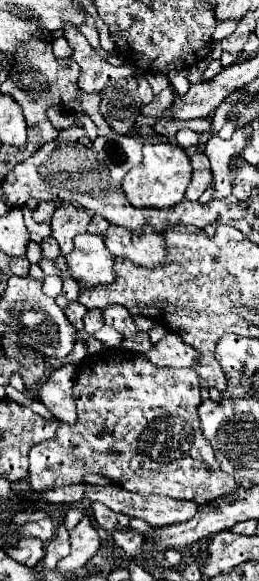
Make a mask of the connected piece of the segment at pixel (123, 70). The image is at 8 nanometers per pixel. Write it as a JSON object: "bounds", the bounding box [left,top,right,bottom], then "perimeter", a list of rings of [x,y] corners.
{"bounds":[63,28,135,92],"perimeter":[[[63,28],[63,32],[69,40],[69,46],[73,48],[73,60],[77,60],[77,64],[81,66],[77,84],[83,92],[99,92],[99,88],[103,88],[105,84],[135,74],[135,68],[131,68],[129,64],[113,66],[111,62],[105,62],[77,28]]]}

